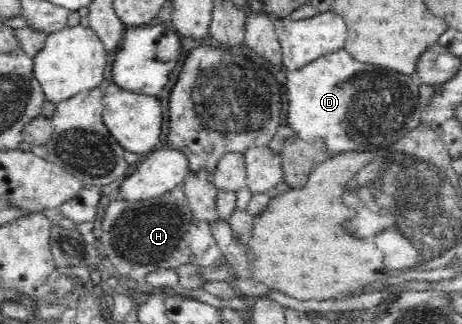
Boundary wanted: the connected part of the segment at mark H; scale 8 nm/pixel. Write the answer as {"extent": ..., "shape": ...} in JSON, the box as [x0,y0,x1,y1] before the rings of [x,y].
{"extent":[102,183,224,271],"shape":[[[184,183],[161,197],[137,201],[125,198],[114,200],[106,211],[102,220],[102,232],[110,233],[115,251],[131,263],[176,271],[186,264],[194,264],[200,269],[224,264],[222,250],[213,236],[210,224],[198,221],[192,214],[185,197]]]}

